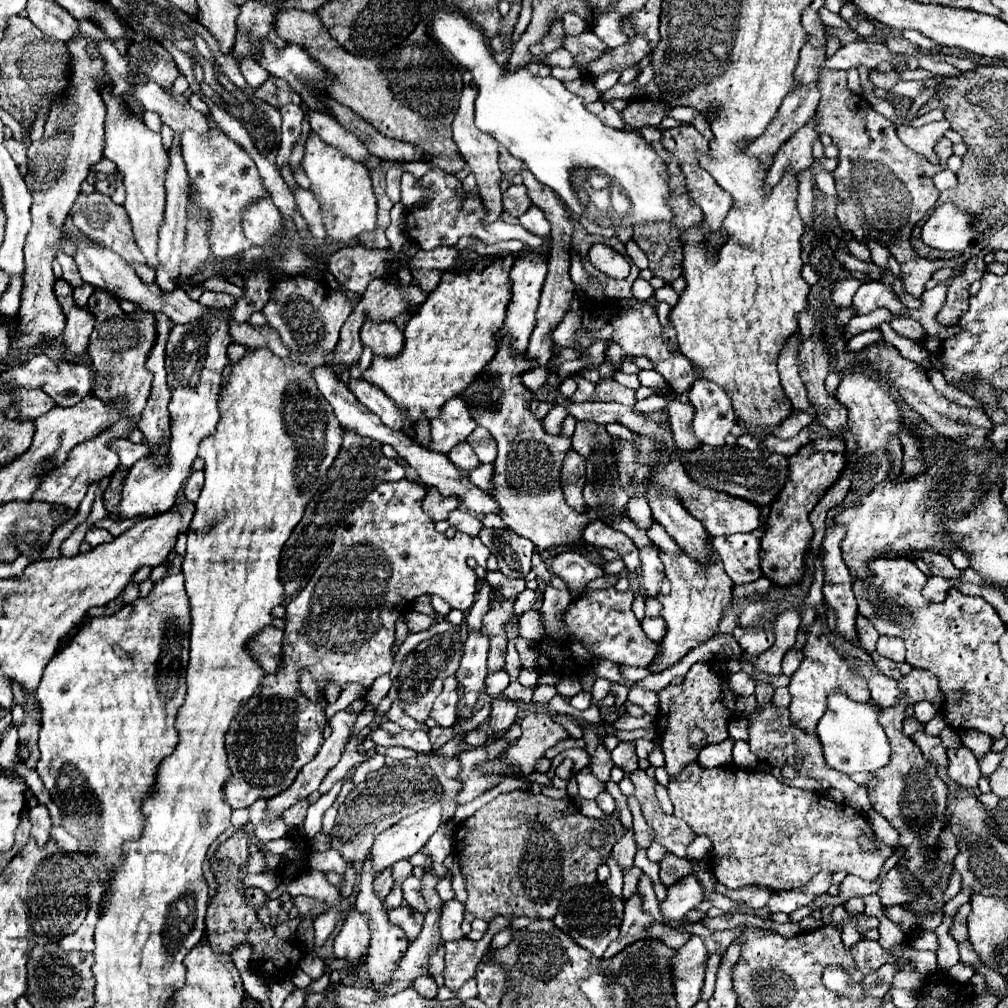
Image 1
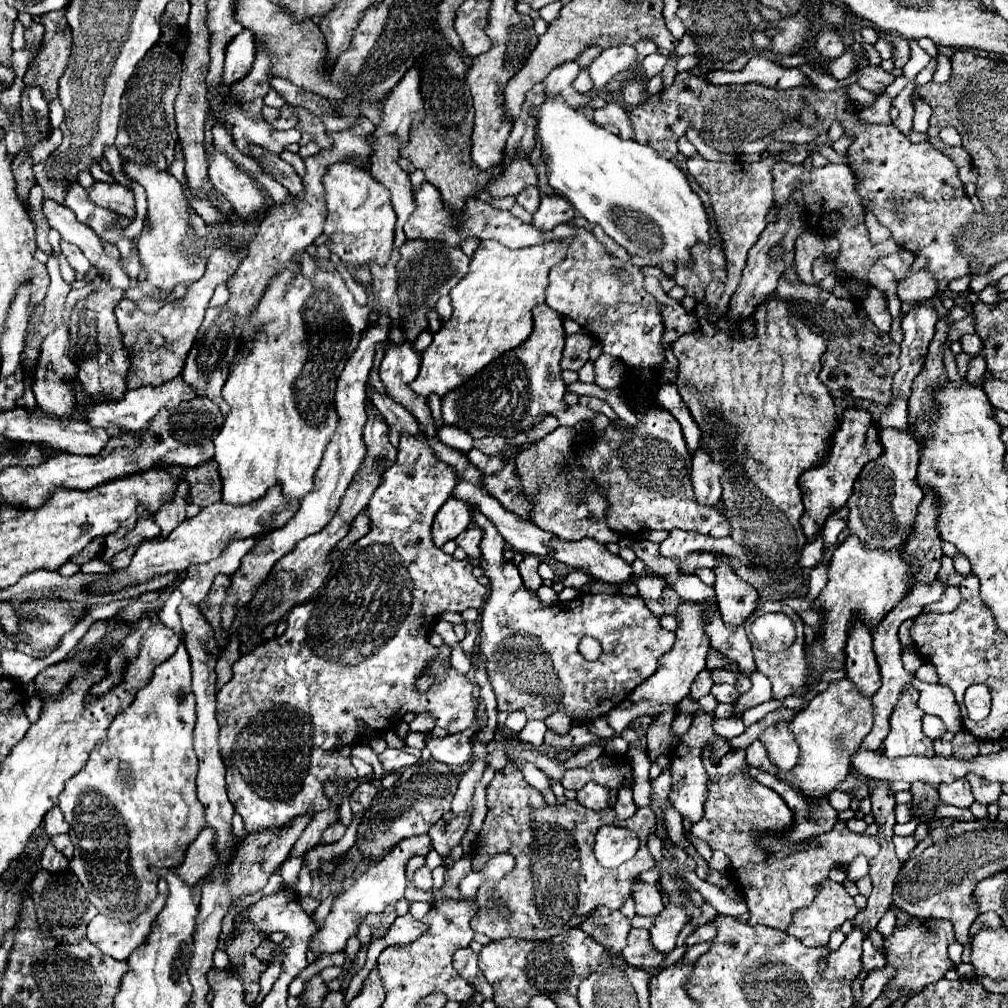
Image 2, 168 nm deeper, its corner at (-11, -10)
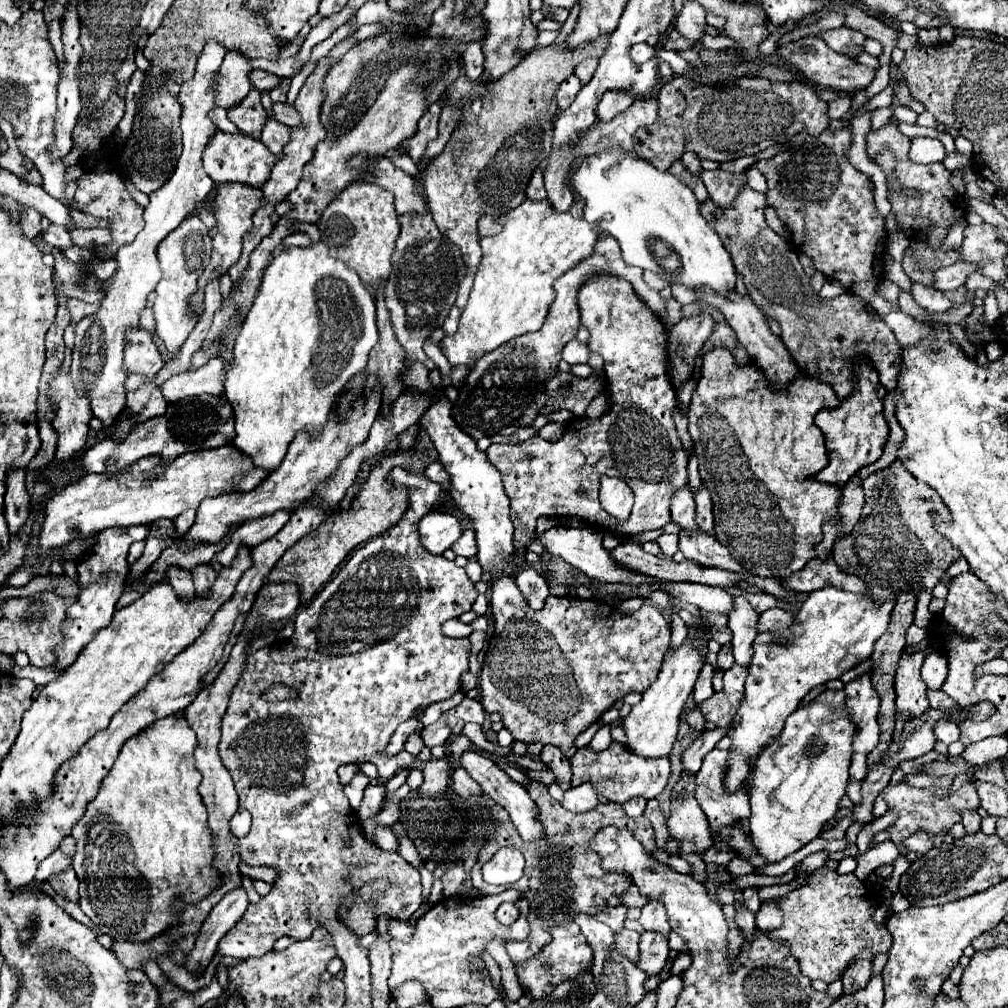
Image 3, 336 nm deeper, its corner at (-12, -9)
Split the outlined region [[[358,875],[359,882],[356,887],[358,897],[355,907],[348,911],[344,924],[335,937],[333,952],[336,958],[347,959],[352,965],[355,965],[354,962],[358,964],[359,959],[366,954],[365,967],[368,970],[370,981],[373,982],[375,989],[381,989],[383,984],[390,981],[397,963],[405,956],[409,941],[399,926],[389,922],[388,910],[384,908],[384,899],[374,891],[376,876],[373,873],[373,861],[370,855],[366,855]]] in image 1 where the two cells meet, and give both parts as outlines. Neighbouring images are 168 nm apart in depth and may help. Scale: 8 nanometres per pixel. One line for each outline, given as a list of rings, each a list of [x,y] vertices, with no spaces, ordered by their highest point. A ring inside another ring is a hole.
[[[366,855],[366,859],[364,859],[363,866],[358,875],[359,882],[356,887],[358,897],[356,898],[354,908],[362,912],[362,914],[365,914],[365,916],[368,916],[369,932],[371,933],[371,939],[366,953],[367,959],[365,967],[368,970],[367,974],[369,975],[370,981],[373,982],[375,989],[381,989],[383,984],[390,981],[397,963],[405,956],[409,941],[399,926],[389,922],[387,916],[388,910],[384,908],[384,899],[380,898],[376,891],[374,891],[373,885],[376,876],[373,873],[373,861],[370,855]]]
[[[353,908],[348,911],[348,915],[345,917],[344,924],[342,924],[340,932],[335,937],[333,943],[333,952],[336,958],[344,958],[349,961],[350,964],[358,964],[359,959],[367,953],[371,939],[371,933],[369,932],[369,919],[368,916],[362,914],[362,912]]]

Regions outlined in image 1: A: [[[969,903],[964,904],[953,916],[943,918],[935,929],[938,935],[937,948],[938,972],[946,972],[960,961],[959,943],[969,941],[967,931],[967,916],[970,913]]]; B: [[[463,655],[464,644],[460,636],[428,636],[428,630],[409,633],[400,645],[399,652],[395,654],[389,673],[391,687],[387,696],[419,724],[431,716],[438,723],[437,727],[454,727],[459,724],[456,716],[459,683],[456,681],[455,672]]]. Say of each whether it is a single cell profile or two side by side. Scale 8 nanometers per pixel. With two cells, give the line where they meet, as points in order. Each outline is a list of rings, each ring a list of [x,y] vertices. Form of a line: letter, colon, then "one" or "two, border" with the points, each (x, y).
A: two, border (952, 916), (948, 933), (958, 943)
B: two, border (454, 675), (450, 675), (443, 682), (441, 692), (432, 704), (430, 715)

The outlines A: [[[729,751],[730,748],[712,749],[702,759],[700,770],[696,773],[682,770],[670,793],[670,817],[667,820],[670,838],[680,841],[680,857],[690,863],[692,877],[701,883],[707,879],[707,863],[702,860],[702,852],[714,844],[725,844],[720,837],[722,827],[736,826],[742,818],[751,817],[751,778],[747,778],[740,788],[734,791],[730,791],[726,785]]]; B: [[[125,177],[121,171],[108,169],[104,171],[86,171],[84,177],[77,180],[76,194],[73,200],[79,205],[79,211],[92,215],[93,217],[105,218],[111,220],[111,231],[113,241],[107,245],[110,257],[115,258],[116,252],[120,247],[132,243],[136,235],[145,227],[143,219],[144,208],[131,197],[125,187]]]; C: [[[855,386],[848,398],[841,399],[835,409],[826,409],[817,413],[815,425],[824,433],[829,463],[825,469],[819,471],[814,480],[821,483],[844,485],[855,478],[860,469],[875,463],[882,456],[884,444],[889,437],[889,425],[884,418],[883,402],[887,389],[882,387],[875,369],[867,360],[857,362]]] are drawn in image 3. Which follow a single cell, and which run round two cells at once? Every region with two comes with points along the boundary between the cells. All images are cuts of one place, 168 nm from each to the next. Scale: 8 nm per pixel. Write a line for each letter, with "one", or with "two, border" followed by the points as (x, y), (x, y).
A: two, border (695, 773), (694, 796), (708, 821), (708, 831), (714, 843)
B: one
C: one

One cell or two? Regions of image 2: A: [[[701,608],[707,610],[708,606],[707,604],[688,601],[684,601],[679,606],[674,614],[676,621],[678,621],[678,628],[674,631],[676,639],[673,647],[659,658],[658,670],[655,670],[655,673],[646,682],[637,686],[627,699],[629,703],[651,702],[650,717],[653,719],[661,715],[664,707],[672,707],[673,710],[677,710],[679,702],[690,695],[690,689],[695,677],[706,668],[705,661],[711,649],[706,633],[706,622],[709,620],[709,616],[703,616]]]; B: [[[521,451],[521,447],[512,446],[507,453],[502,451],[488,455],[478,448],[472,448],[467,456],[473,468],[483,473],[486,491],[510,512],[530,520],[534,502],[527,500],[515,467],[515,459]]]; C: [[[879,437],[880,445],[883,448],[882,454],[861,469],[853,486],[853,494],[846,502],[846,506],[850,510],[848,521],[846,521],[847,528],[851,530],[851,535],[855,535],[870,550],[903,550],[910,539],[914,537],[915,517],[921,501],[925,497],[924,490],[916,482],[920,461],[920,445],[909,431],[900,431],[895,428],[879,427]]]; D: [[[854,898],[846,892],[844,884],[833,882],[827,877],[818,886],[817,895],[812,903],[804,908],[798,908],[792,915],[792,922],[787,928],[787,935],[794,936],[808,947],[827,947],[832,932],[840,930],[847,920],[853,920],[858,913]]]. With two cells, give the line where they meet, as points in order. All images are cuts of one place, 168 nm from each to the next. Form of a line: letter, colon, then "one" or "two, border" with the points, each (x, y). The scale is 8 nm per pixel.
A: one
B: one
C: one
D: one

